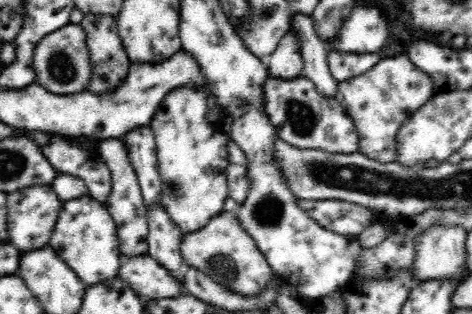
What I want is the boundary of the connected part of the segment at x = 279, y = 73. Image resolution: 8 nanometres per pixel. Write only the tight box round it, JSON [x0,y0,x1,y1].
[265,28,304,78]

